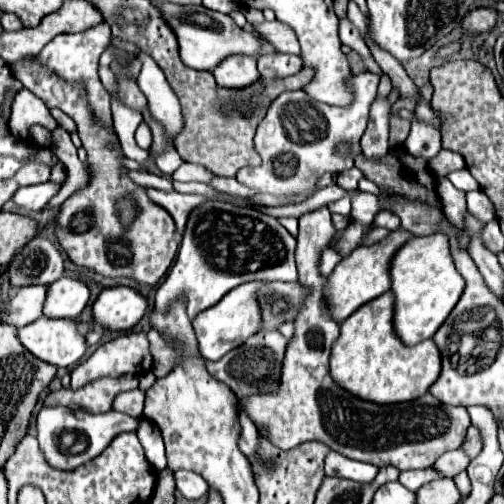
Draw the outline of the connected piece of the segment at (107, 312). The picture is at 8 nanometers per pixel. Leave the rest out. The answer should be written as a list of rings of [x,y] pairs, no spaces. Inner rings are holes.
[[[114,286],[100,292],[92,306],[94,320],[110,330],[130,330],[148,310],[148,300],[130,286]]]

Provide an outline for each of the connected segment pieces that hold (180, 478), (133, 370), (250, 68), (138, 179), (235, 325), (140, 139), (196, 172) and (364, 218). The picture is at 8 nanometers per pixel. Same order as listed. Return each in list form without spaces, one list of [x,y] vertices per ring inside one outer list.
[[[178,470],[174,472],[176,476],[176,488],[180,490],[180,494],[188,500],[198,500],[202,496],[206,496],[208,492],[208,482],[202,480],[198,474],[194,472],[186,472],[186,470]]]
[[[132,332],[132,334],[124,334],[118,336],[106,344],[102,344],[86,362],[78,364],[70,373],[71,376],[71,389],[78,389],[84,384],[88,384],[90,380],[102,378],[102,376],[124,376],[124,374],[146,374],[152,370],[152,354],[150,354],[150,342],[146,338],[146,332]]]
[[[246,56],[226,58],[226,62],[218,64],[212,74],[214,74],[216,84],[220,88],[232,88],[232,90],[248,88],[250,84],[260,80],[260,74],[258,74],[258,68],[256,68],[256,60],[254,58],[246,58]]]
[[[134,170],[128,171],[128,176],[137,184],[143,185],[146,188],[153,187],[160,190],[173,190],[170,178],[157,176],[149,172],[139,172]]]
[[[246,282],[246,284],[230,290],[230,294],[226,294],[226,298],[222,298],[222,302],[218,302],[218,306],[212,306],[210,310],[202,312],[192,322],[196,338],[198,338],[200,354],[204,358],[220,360],[224,354],[228,354],[230,350],[242,346],[250,336],[254,336],[262,328],[262,310],[260,310],[256,292],[264,284],[266,282]]]
[[[142,122],[142,124],[138,126],[138,130],[136,130],[136,142],[138,142],[138,146],[144,148],[144,150],[150,148],[150,144],[152,144],[152,134],[150,134],[150,128],[148,128],[146,122]]]
[[[182,164],[172,174],[172,180],[178,180],[178,182],[208,182],[210,178],[212,178],[210,172],[206,172],[202,166],[192,166],[192,164]]]
[[[356,191],[352,194],[351,217],[362,225],[371,225],[381,210],[379,198],[374,194]]]

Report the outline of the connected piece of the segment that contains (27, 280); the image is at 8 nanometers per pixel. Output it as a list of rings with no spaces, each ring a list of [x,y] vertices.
[[[44,236],[30,240],[8,264],[12,286],[50,284],[64,274],[62,252]]]

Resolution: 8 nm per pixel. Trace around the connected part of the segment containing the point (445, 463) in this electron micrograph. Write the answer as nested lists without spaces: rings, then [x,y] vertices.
[[[452,450],[452,452],[446,452],[442,454],[436,462],[434,462],[434,470],[440,472],[442,476],[456,476],[458,472],[462,472],[466,466],[466,458],[462,454],[462,450]]]

